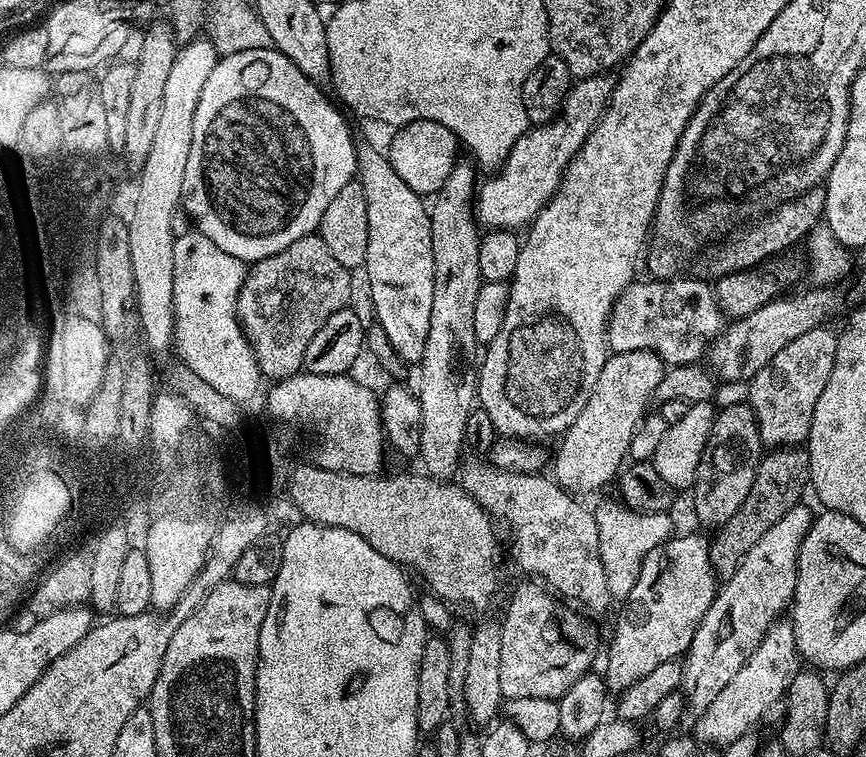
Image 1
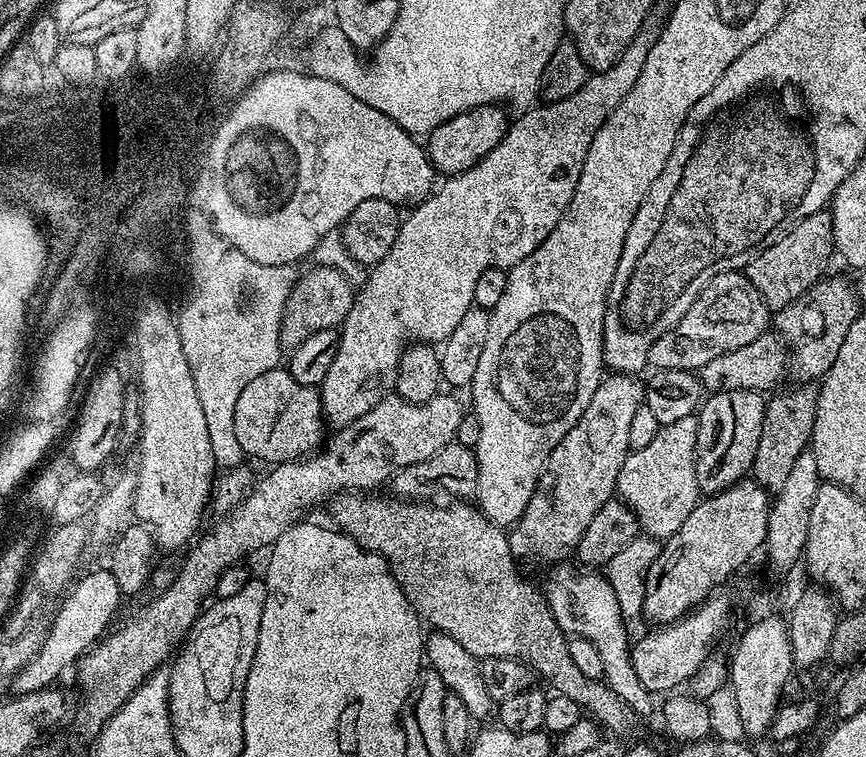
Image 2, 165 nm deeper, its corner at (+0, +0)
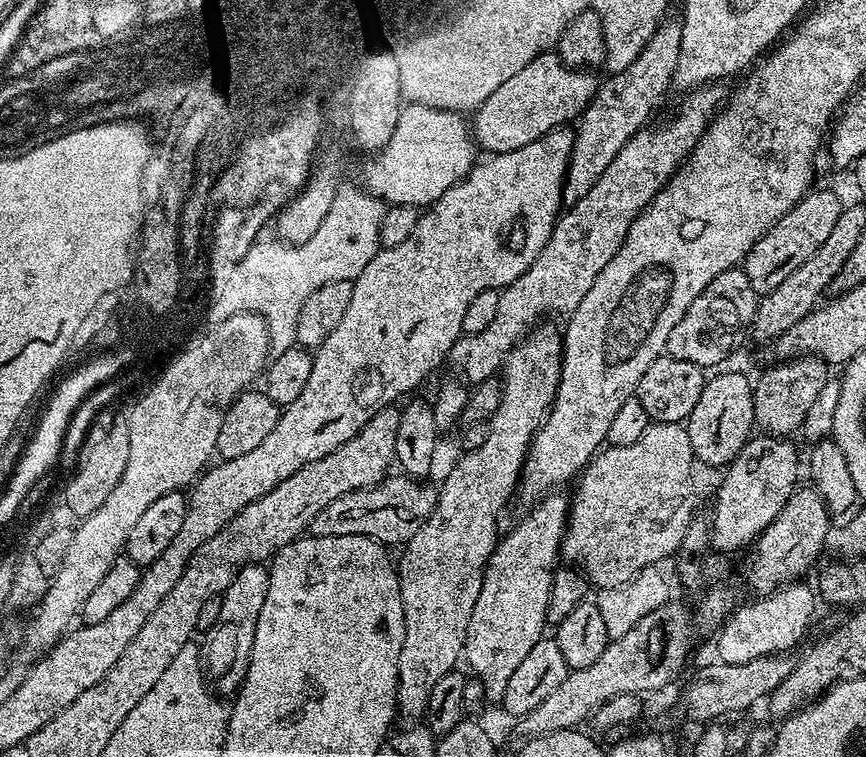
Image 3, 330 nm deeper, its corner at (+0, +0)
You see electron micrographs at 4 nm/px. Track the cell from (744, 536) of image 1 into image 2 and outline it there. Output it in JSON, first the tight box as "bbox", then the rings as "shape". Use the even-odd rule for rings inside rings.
{"bbox":[750,382,817,494],"shape":[[[804,382],[792,387],[796,388],[790,389],[789,392],[777,391],[771,397],[773,400],[769,399],[764,405],[762,438],[758,438],[758,454],[754,454],[750,473],[751,479],[761,484],[763,488],[767,488],[772,494],[775,494],[786,483],[786,478],[798,454],[802,454],[809,447],[814,430],[817,385]]]}

